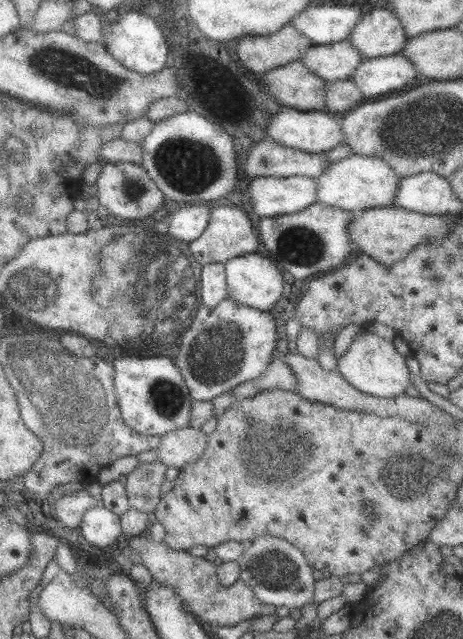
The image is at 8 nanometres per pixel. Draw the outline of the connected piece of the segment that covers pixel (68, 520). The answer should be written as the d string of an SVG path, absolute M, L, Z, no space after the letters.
M76 490L65 493L62 498L58 498L54 502L53 508L55 518L58 518L70 530L79 526L86 510L99 505L102 506L102 503L94 500L86 490Z

